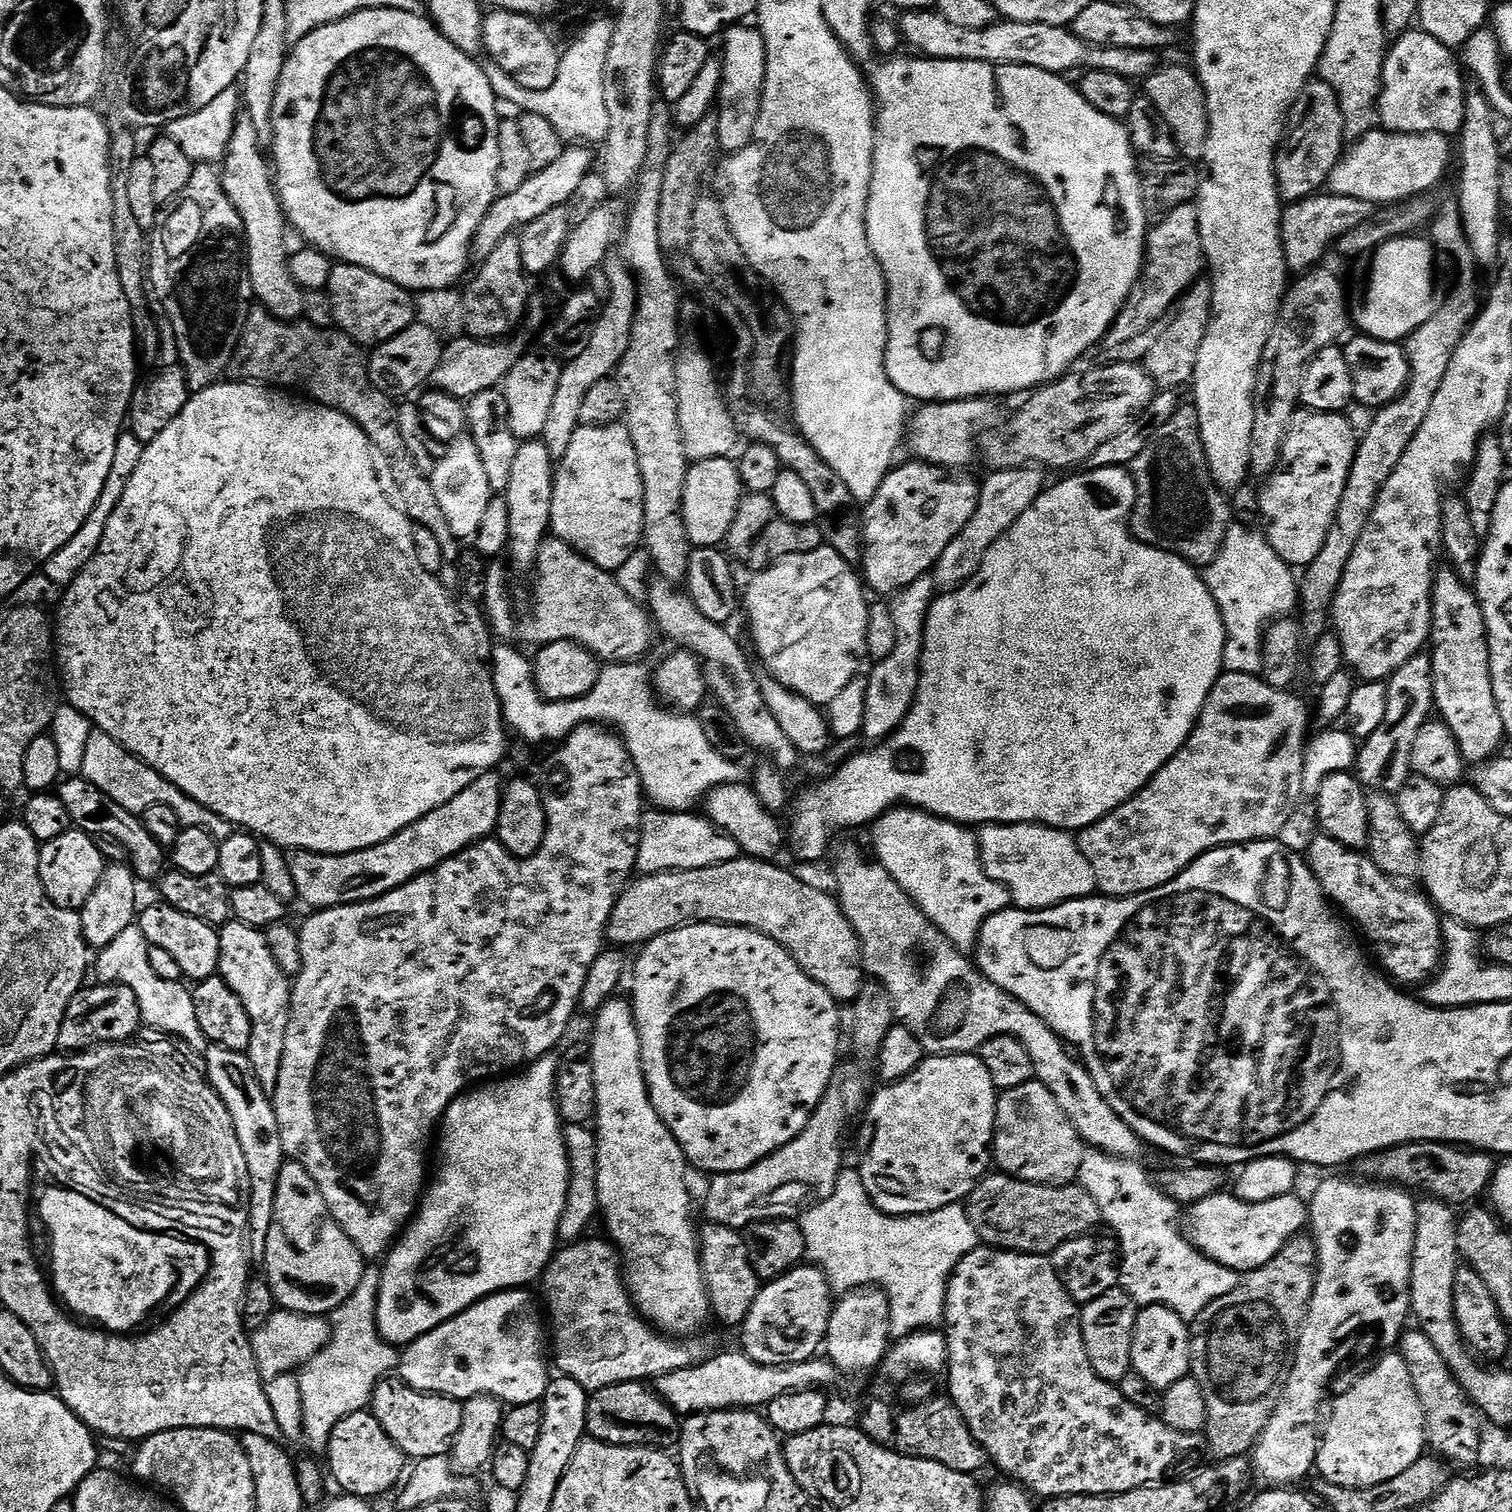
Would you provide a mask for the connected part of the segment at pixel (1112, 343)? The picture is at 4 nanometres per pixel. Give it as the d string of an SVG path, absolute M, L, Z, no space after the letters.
M1195 203L1178 206L1178 210L1166 214L1166 218L1155 221L1146 237L1146 259L1140 279L1132 287L1123 310L1116 315L1112 329L1105 334L1103 347L1116 348L1119 344L1128 344L1138 339L1147 328L1155 329L1173 311L1180 297L1201 279L1203 272L1200 271L1205 271L1205 268L1204 243L1200 237Z

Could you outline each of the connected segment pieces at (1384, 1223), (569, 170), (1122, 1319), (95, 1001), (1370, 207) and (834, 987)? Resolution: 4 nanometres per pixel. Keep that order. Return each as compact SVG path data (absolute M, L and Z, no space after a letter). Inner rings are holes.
M1336 1176L1333 1180L1324 1180L1310 1199L1310 1228L1313 1228L1311 1231L1314 1233L1318 1257L1316 1289L1306 1309L1304 1329L1300 1335L1300 1345L1296 1347L1296 1360L1292 1363L1292 1373L1288 1375L1284 1398L1254 1445L1255 1471L1264 1472L1265 1485L1268 1486L1295 1485L1295 1480L1302 1479L1308 1471L1311 1473L1315 1469L1318 1451L1316 1419L1320 1416L1324 1391L1332 1375L1355 1354L1360 1340L1370 1335L1374 1327L1378 1327L1384 1331L1386 1343L1399 1345L1406 1328L1404 1323L1410 1320L1417 1201L1412 1201L1408 1197L1411 1195L1399 1186L1369 1182L1364 1178L1355 1179L1343 1180Z
M588 146L565 147L554 166L546 166L546 170L533 172L521 188L514 190L514 194L497 198L490 206L486 218L482 218L482 226L478 226L476 231L475 255L483 258L494 254L494 250L509 234L515 233L521 226L533 223L542 215L549 214L550 210L567 205L568 199L583 186L584 179L592 168L592 152L593 149Z
M1123 1290L1107 1292L1102 1294L1102 1298L1094 1298L1094 1302L1083 1305L1080 1325L1086 1342L1086 1354L1094 1370L1110 1384L1119 1385L1132 1371L1132 1343L1139 1313L1136 1299Z
M105 984L97 987L81 988L76 997L69 1002L56 1043L61 1053L80 1054L97 1045L123 1044L131 1041L131 1036L142 1028L139 998L135 996L134 990L123 984Z
M1331 194L1307 196L1304 200L1289 203L1283 209L1280 218L1284 261L1288 263L1293 273L1303 274L1313 271L1323 261L1320 259L1327 254L1328 248L1330 252L1336 239L1346 234L1346 230L1354 230L1354 226L1366 222L1366 218L1370 218L1376 211L1378 211L1377 205L1366 202L1362 198L1346 198ZM1292 228L1296 233L1292 233Z
M741 858L739 860L727 860L721 864L714 866L706 866L705 868L695 868L694 870L686 870L685 872L654 872L651 874L641 875L639 878L633 879L628 887L620 893L620 897L616 900L614 910L608 919L607 939L613 945L625 946L624 944L636 944L635 946L643 945L649 940L653 940L656 936L661 936L664 932L673 932L675 928L683 928L686 924L695 924L703 922L705 924L732 924L736 928L753 928L756 932L762 933L764 936L770 937L775 944L781 944L785 950L799 964L800 969L810 978L814 978L814 982L822 984L824 988L838 1002L844 1000L859 1001L861 992L866 985L866 969L864 966L864 949L860 945L860 935L852 927L851 921L848 920L846 914L840 909L839 899L831 891L823 892L820 888L815 888L812 884L807 884L804 880L799 880L792 872L787 872L784 868L779 868L776 862L766 860L757 860L755 858Z

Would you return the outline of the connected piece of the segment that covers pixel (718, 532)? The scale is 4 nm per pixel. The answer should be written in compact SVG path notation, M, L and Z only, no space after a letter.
M719 456L713 460L695 461L688 469L684 487L684 521L692 545L698 548L723 545L728 539L728 531L738 514L738 506L745 492L739 467L731 459Z

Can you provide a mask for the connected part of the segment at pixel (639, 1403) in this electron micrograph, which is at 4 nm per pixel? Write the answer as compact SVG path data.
M640 1382L615 1384L591 1393L586 1410L587 1435L604 1444L620 1444L624 1448L659 1446L668 1450L679 1441L681 1417L651 1387Z

